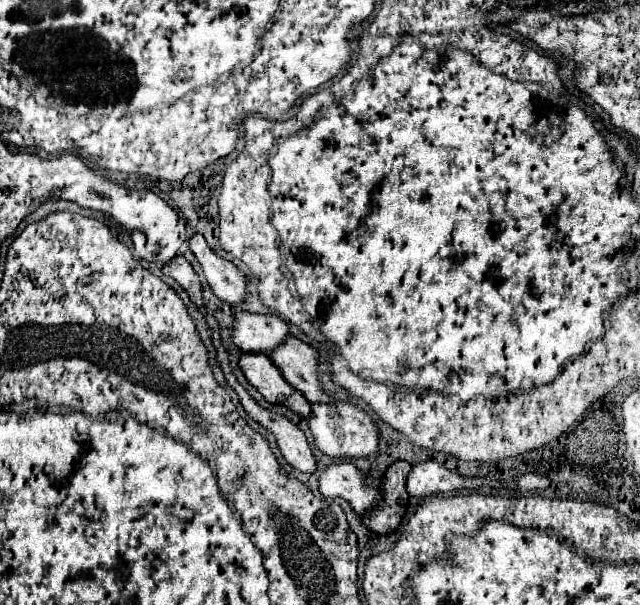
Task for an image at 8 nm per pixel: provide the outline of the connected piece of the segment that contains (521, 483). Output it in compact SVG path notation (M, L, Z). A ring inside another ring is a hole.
M527 473L517 479L519 491L536 491L536 489L546 489L550 485L548 477L542 475Z

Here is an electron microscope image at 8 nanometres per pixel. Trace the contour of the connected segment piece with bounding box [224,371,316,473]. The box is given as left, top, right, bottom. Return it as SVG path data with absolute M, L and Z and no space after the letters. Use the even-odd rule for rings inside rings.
M224 371L226 375L226 381L228 385L234 387L234 391L238 393L240 397L240 403L244 407L244 411L258 423L262 423L268 431L274 433L280 449L282 449L282 455L284 459L298 471L302 473L314 473L316 471L316 459L312 455L312 449L306 441L306 435L292 423L288 421L286 417L278 415L278 413L272 413L268 409L262 409L252 397L250 393L238 383L236 375L232 371Z

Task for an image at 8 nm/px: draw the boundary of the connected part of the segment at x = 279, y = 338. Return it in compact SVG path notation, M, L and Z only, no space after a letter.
M236 313L232 341L246 353L270 355L278 345L288 339L288 325L276 315Z

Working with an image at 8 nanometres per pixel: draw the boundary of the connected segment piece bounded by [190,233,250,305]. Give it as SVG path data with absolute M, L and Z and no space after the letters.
M196 233L190 239L190 251L200 261L206 281L218 299L222 299L230 305L244 303L250 281L234 263L216 255L200 233Z

